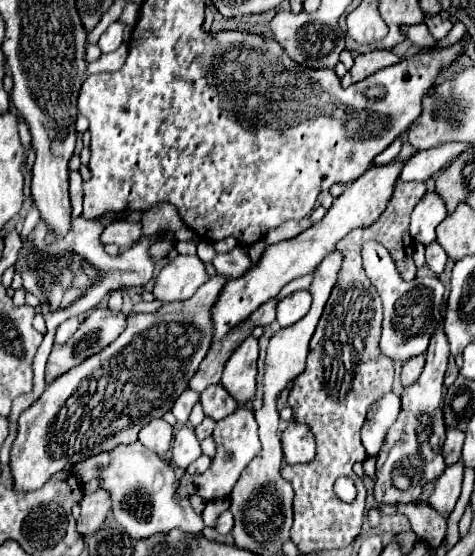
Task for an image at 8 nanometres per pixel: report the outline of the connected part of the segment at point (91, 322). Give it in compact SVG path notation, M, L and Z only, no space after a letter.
M96 307L92 311L88 311L86 319L80 323L80 327L76 329L76 333L66 341L66 343L54 343L54 349L48 357L48 365L46 365L46 383L58 379L60 375L64 375L66 371L70 371L72 367L80 365L86 361L86 357L92 357L94 353L100 353L100 349L108 347L118 335L120 331L126 329L126 315L122 311L112 311L110 307Z

